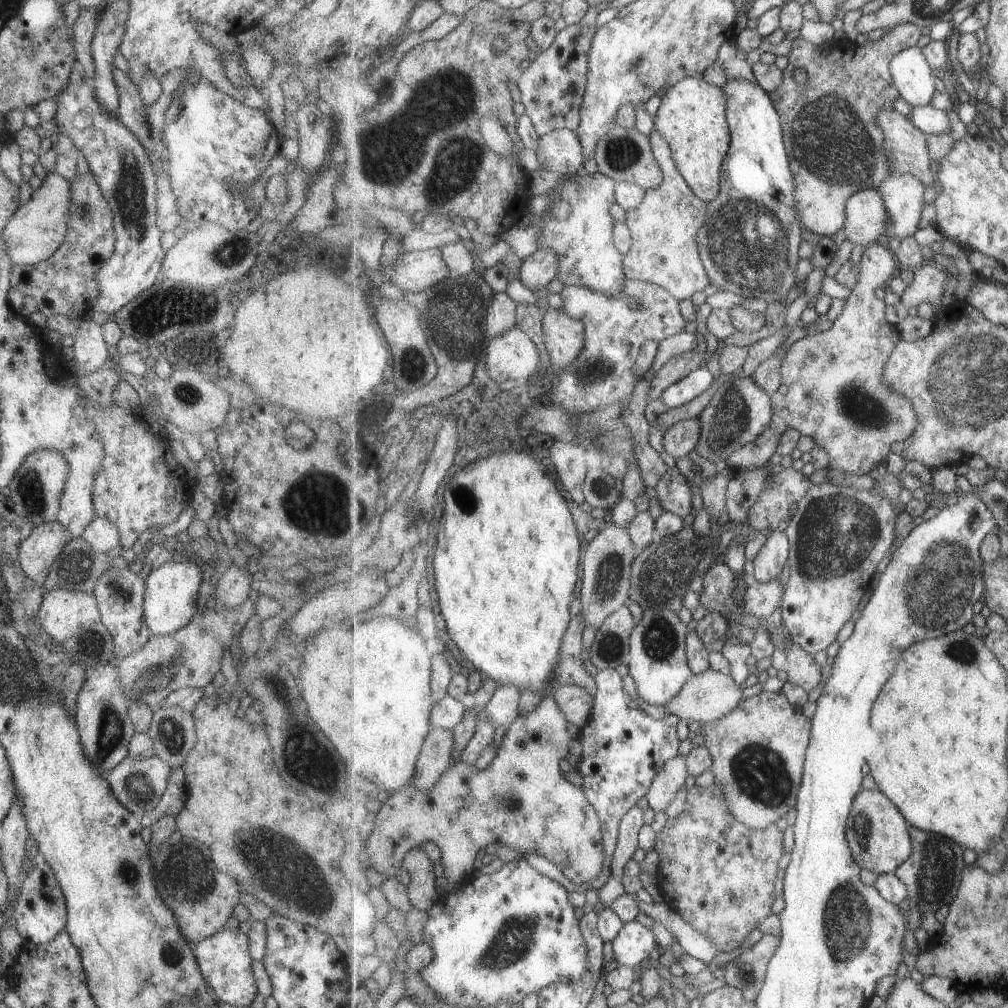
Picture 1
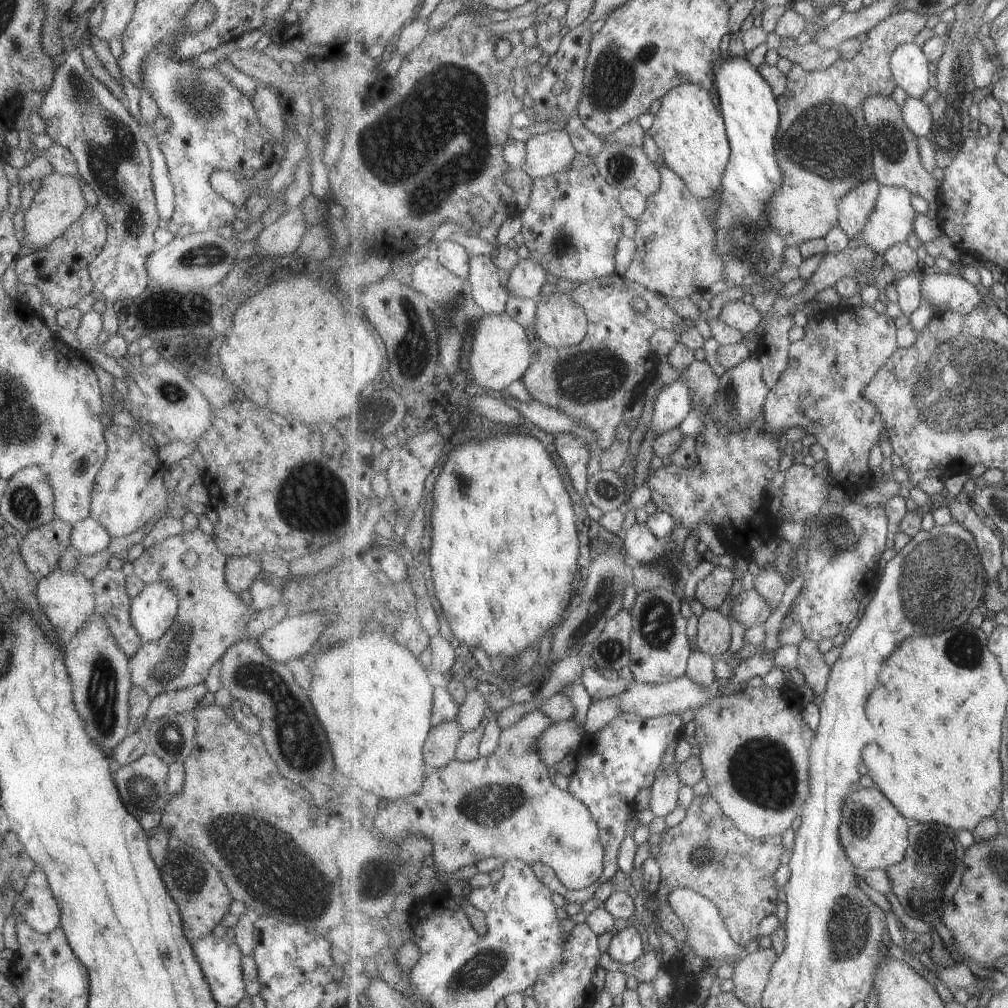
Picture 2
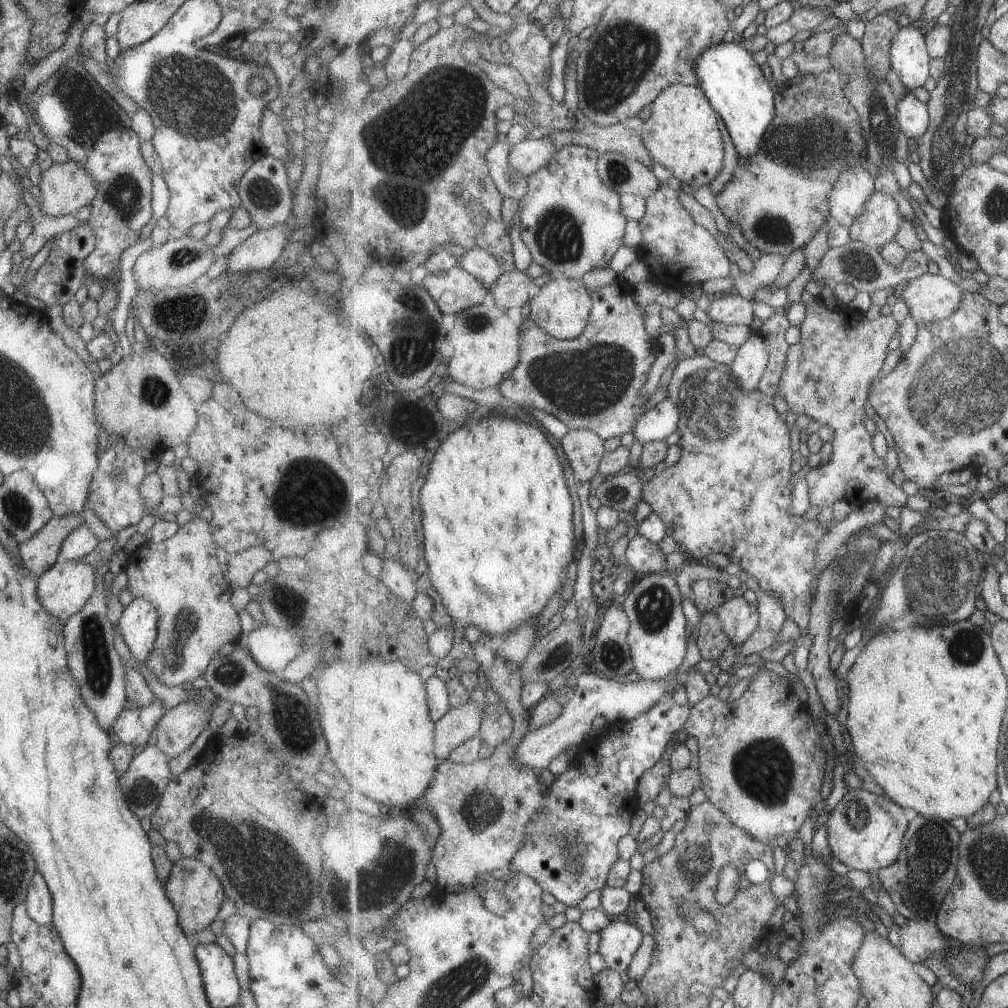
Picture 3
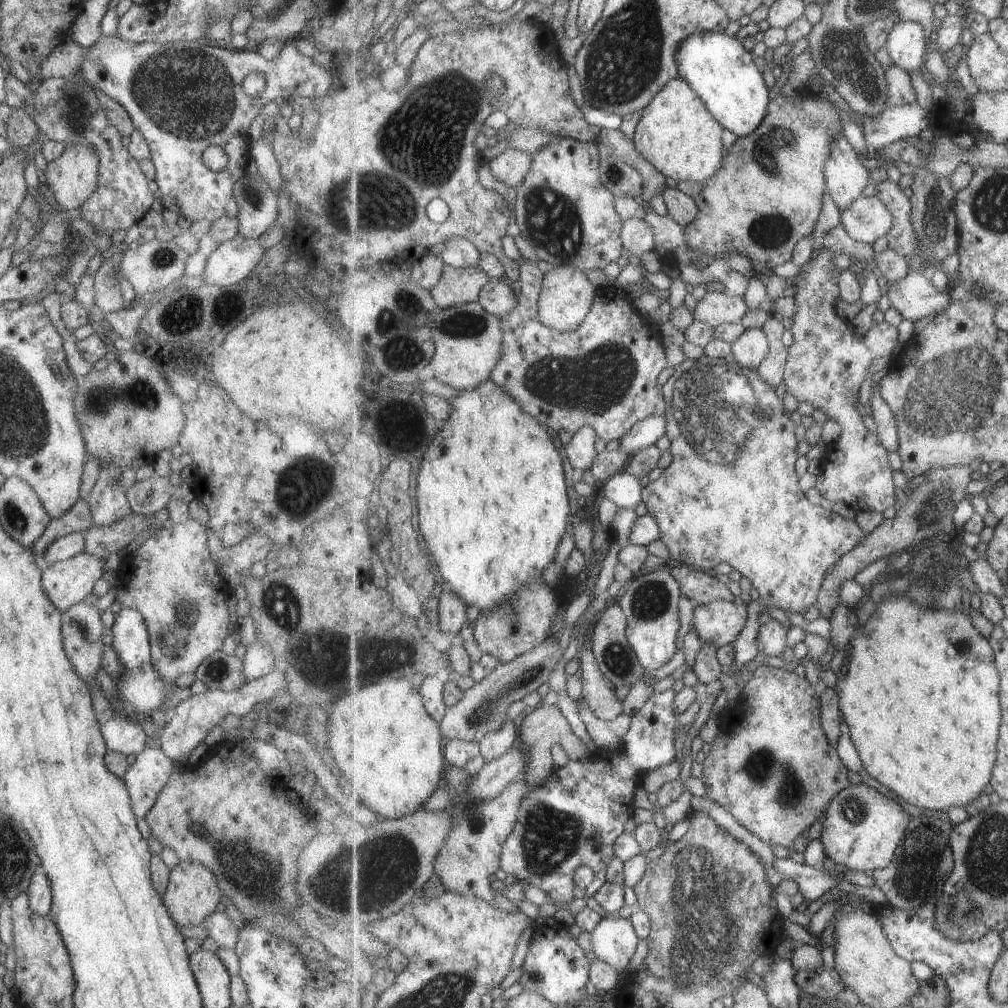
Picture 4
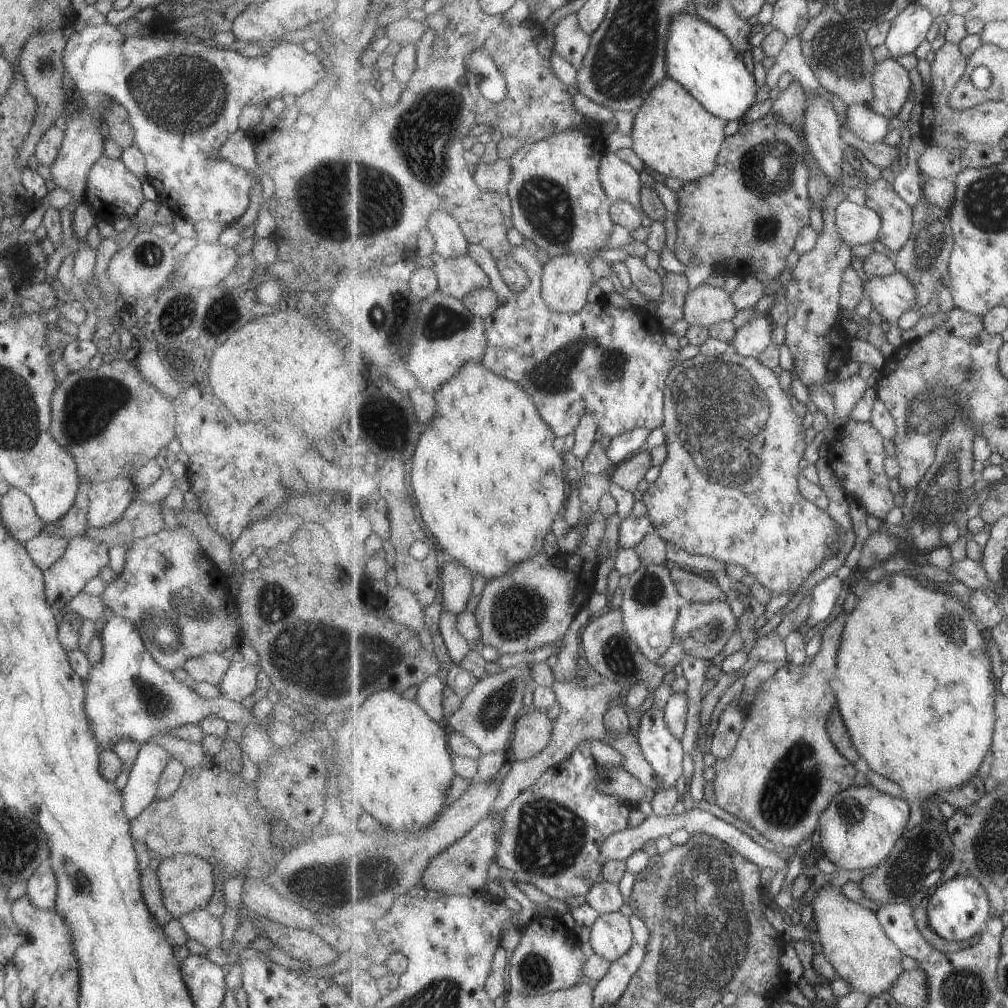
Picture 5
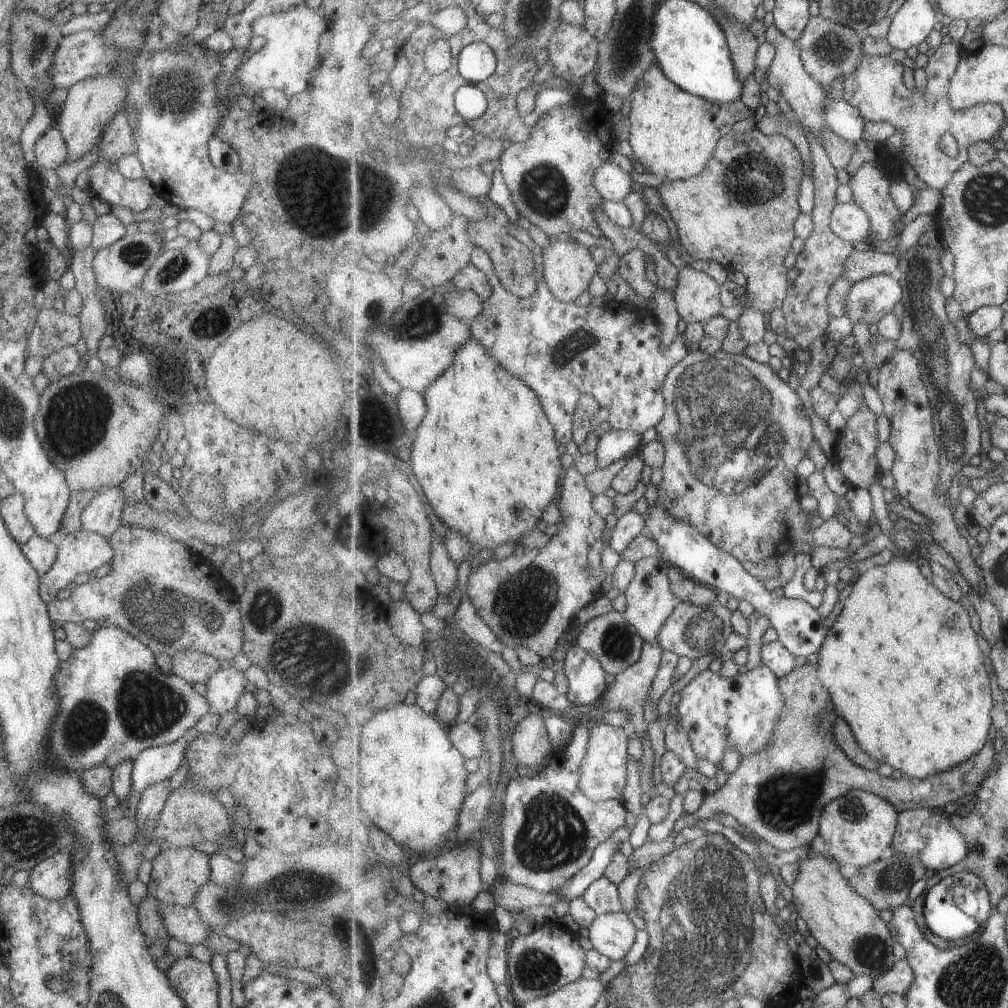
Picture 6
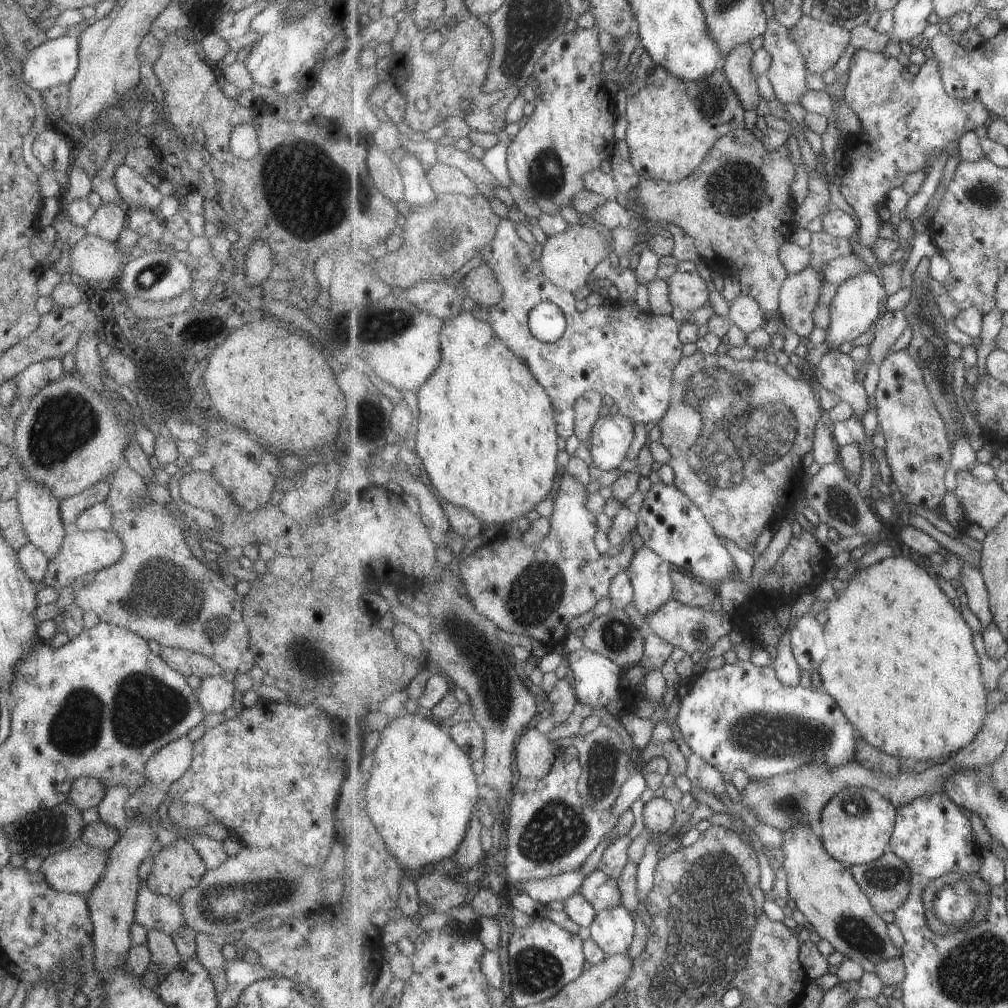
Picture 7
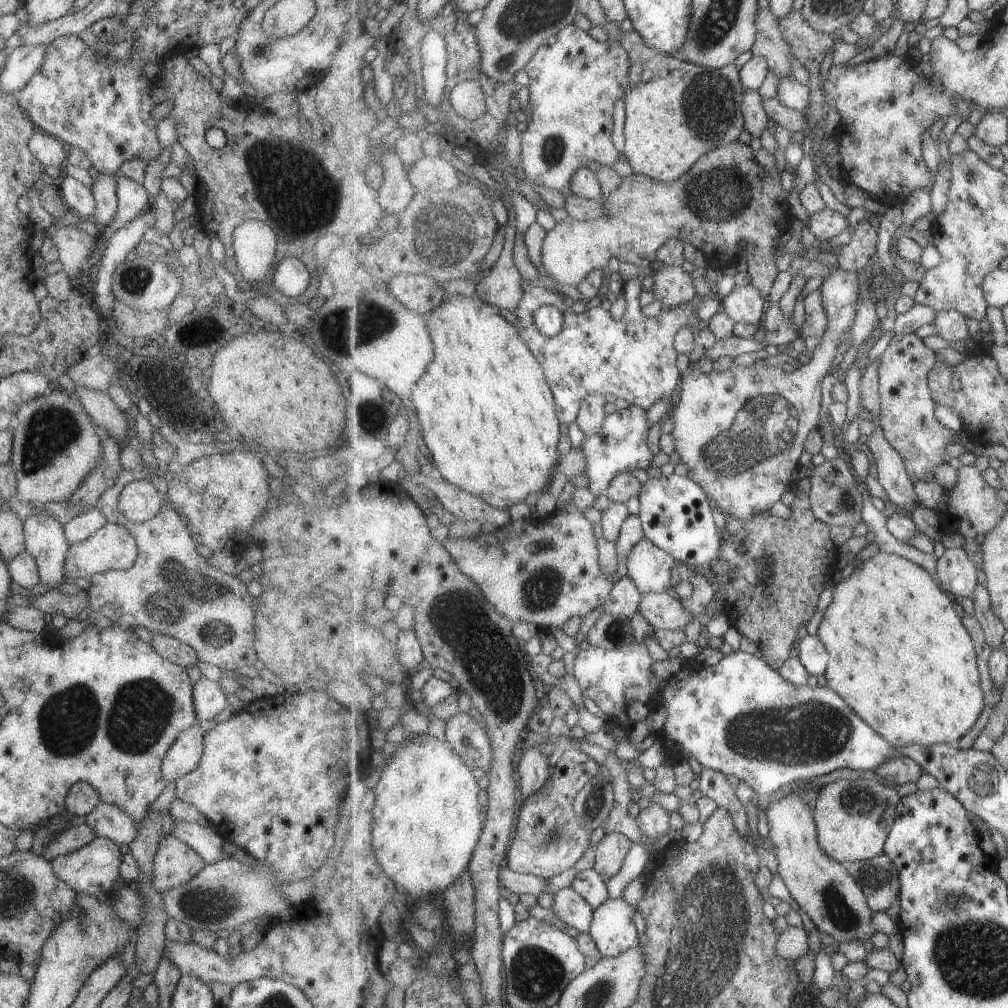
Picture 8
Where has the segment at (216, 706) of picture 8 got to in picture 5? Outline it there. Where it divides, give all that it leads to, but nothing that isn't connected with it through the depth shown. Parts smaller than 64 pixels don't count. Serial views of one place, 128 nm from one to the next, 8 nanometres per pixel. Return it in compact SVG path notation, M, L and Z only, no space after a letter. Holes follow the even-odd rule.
M245 659L241 662L231 661L221 676L221 682L217 684L219 694L231 702L240 703L245 696L249 696L255 690L258 670L257 664L253 666Z

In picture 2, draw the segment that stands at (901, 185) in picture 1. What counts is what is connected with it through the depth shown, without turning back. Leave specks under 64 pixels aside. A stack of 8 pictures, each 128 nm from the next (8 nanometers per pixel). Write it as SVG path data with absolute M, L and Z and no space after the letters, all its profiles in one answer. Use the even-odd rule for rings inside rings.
M881 184L876 210L864 234L857 240L858 245L884 254L897 244L907 243L917 216L911 202L913 196L906 187Z

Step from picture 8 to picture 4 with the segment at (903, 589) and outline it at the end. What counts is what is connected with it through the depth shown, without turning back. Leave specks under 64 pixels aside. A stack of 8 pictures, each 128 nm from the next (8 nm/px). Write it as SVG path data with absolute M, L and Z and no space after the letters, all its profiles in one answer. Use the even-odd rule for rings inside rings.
M893 593L887 594L881 602L876 604L876 610L863 627L857 628L851 643L853 658L850 658L849 674L847 676L838 675L835 686L840 691L841 710L849 727L852 742L855 744L860 760L868 774L883 786L887 786L901 800L918 808L927 808L927 811L933 810L933 812L943 813L953 806L965 809L969 802L973 802L975 798L979 798L983 794L985 786L991 782L991 774L997 760L998 740L1004 714L1001 706L1002 680L990 640L973 626L971 618L967 614L963 614L959 607L955 610L927 610L925 606L919 606L917 602L913 602L906 593L901 595Z

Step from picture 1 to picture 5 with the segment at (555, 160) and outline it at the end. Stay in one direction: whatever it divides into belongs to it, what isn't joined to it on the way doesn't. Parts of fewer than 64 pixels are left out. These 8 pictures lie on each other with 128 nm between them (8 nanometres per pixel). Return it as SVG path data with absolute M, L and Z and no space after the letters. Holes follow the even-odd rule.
M498 158L493 163L479 163L475 168L473 180L479 188L492 192L504 192L508 182L511 182L513 166L509 159Z

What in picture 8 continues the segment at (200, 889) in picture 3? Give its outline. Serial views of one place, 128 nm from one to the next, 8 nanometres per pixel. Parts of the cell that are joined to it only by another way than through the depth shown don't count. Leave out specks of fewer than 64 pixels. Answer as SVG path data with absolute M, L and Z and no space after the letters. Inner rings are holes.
M171 835L161 836L152 862L150 886L159 894L189 884L205 866L199 855Z

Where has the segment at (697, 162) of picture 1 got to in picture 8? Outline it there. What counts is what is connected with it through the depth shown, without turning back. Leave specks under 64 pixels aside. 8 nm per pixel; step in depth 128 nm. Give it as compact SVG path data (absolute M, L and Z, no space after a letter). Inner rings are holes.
M635 29L622 32L621 45L628 51L630 61L630 88L625 97L624 154L634 173L654 180L671 183L682 178L692 167L719 146L737 141L746 128L742 110L745 87L735 64L713 69L691 63L685 58L665 55L645 45Z

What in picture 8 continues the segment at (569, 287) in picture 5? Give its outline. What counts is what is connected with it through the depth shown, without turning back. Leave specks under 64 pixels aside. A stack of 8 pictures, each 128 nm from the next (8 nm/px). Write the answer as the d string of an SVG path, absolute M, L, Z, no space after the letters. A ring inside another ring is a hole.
M739 140L711 150L692 167L692 170L689 170L689 173L676 182L660 182L649 176L634 173L623 179L621 187L614 191L609 199L605 199L604 196L600 198L610 213L605 219L581 221L569 217L548 232L542 249L545 273L563 286L577 287L593 273L593 270L606 271L613 257L641 269L651 270L658 249L671 238L688 241L705 255L712 268L725 270L729 264L740 259L738 255L742 254L741 242L745 241L743 253L748 264L747 272L752 279L751 284L767 300L779 276L779 268L775 262L775 254L777 254L775 238L787 231L787 228L779 230L781 216L779 216L777 198L787 196L781 176L783 172L777 168L771 170L763 168L757 162L757 154L753 152L753 148Z

